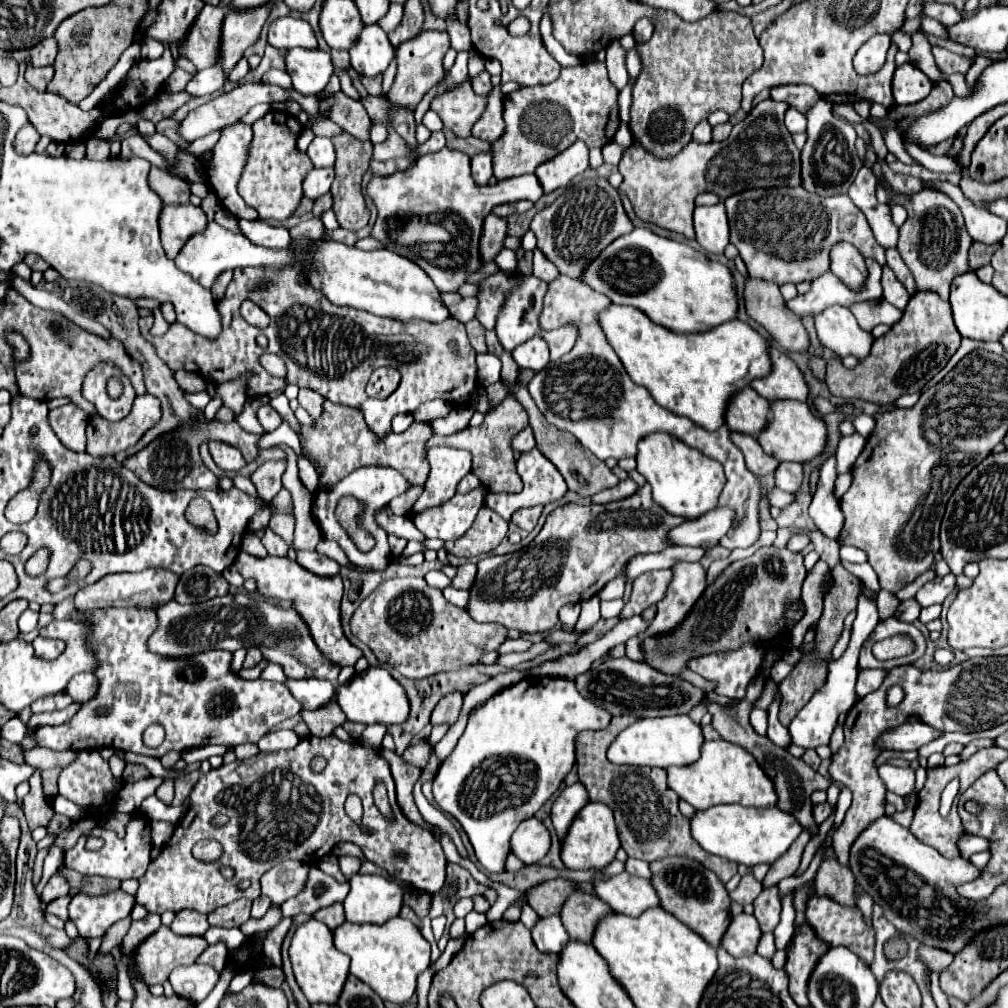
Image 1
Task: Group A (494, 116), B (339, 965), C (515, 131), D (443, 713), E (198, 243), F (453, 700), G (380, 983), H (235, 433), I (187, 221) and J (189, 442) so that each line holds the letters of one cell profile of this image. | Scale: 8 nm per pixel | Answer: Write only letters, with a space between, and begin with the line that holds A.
A
B
C
D F
E
G
H J
I

